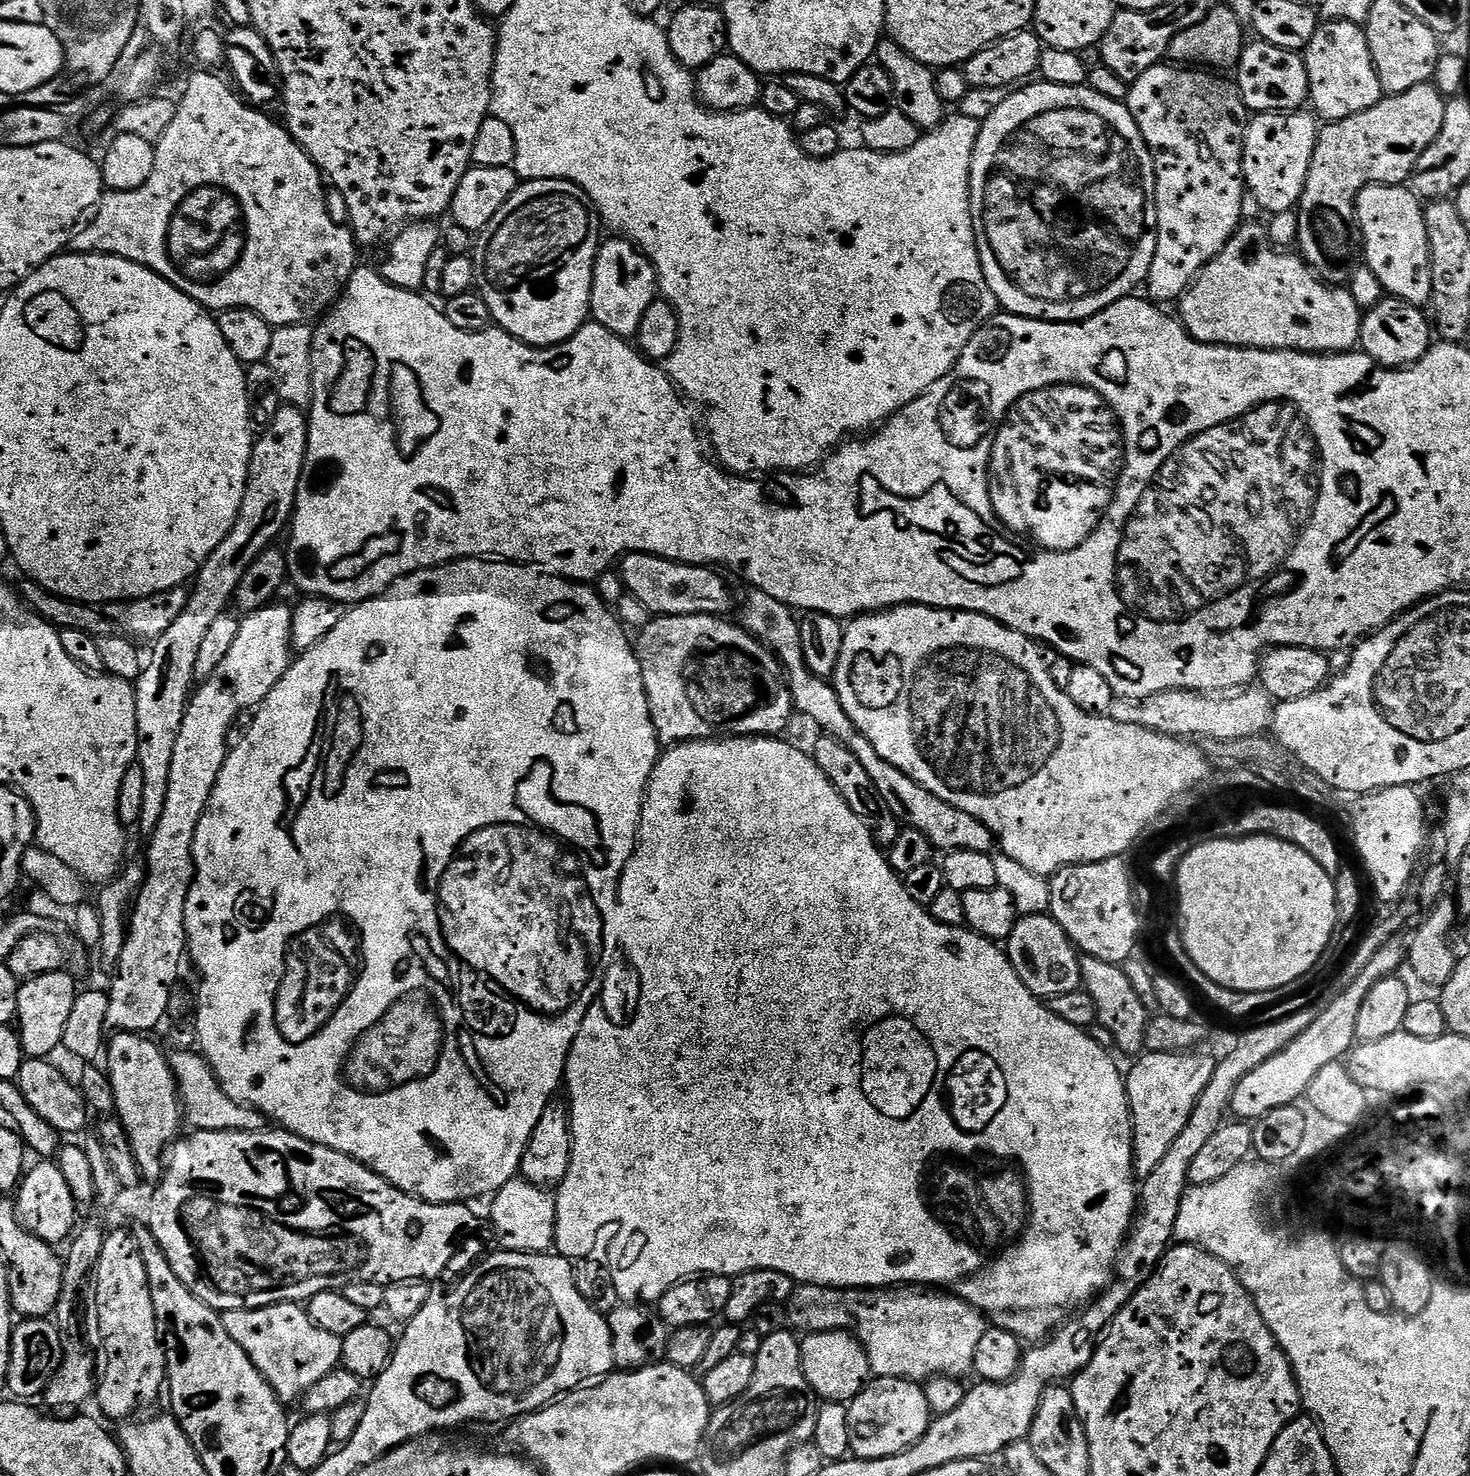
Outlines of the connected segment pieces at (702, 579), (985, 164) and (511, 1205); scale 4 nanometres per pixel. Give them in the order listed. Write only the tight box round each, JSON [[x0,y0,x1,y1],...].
[[618,552,736,616],[972,83,1156,322],[491,1178,556,1254]]

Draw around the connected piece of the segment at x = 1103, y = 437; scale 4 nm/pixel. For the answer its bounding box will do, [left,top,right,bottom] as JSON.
[988,382,1127,554]

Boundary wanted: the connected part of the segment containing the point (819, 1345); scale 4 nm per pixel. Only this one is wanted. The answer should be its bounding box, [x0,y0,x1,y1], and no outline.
[800,1332,870,1402]

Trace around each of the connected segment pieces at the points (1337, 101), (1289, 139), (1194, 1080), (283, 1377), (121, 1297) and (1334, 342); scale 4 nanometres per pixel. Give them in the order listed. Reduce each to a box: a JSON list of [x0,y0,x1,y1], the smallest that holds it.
[[1302,20,1382,122],[1244,110,1317,214],[1126,1050,1216,1178],[223,1302,342,1401],[94,1231,166,1421],[1178,223,1362,354]]

